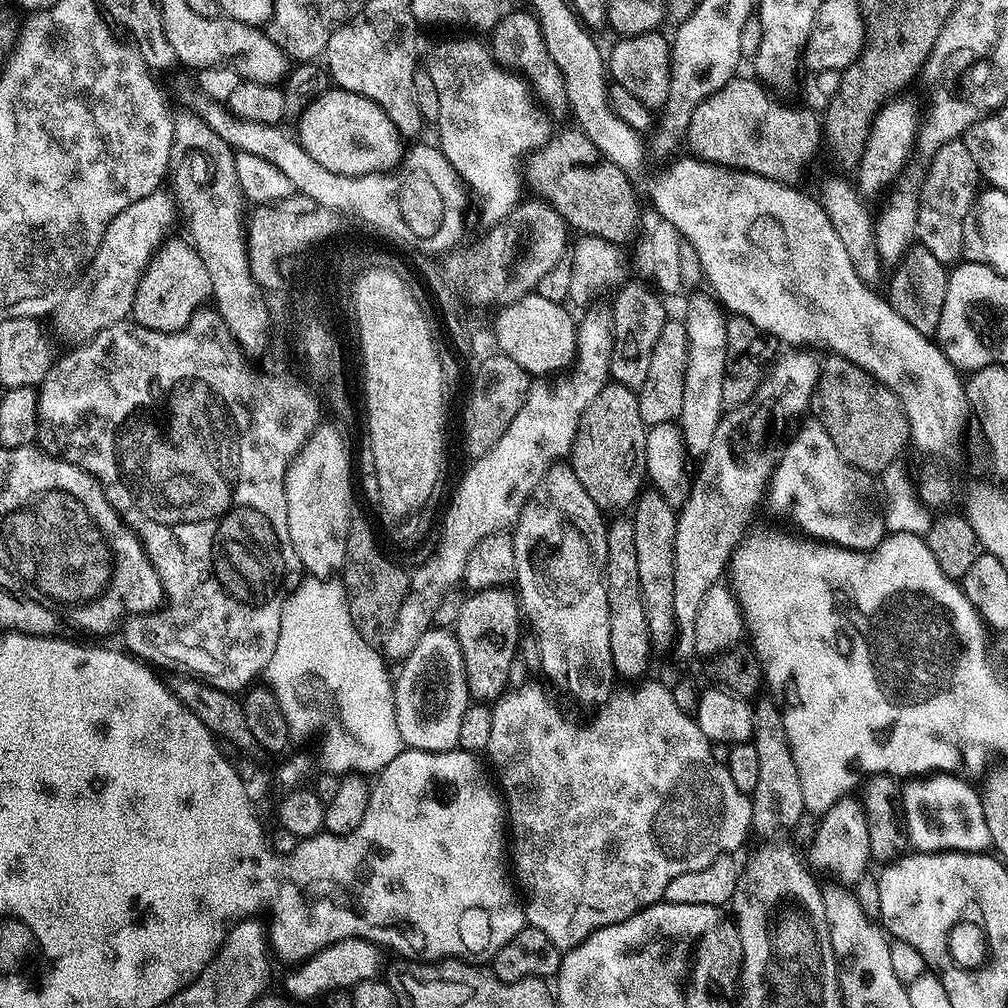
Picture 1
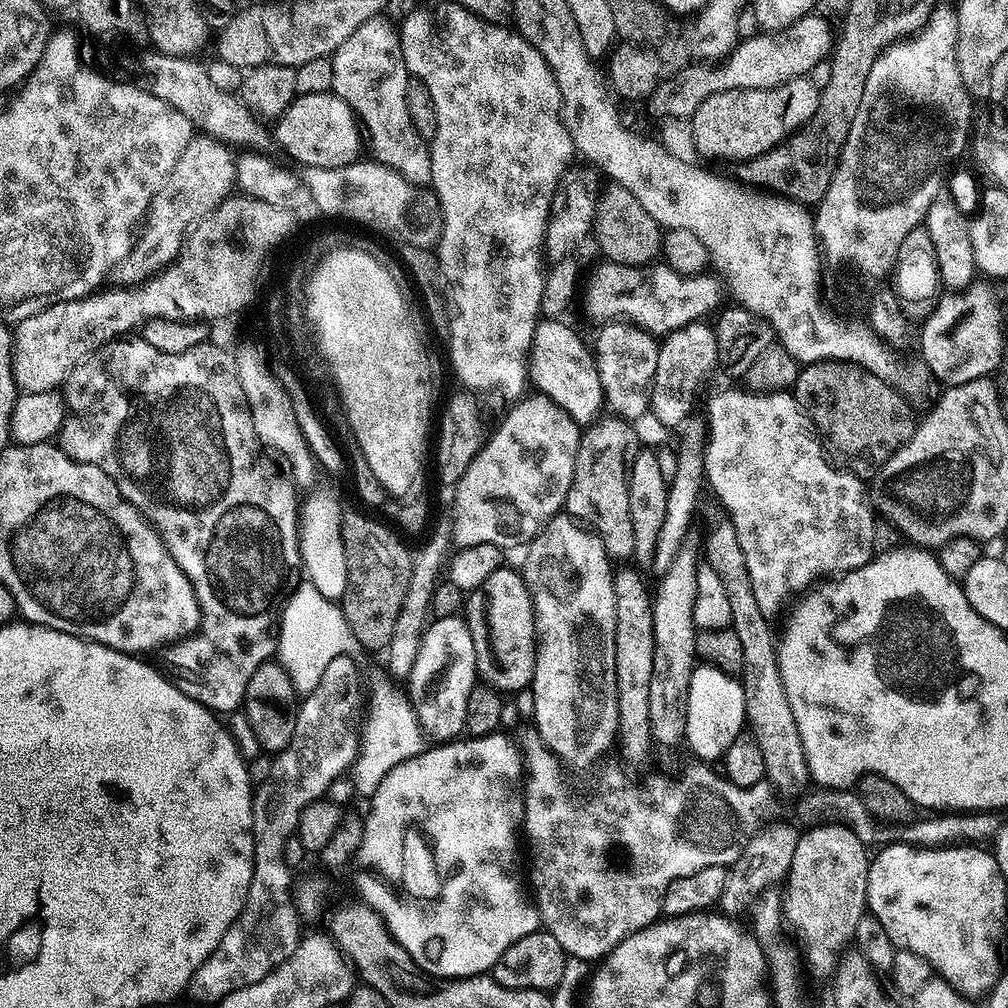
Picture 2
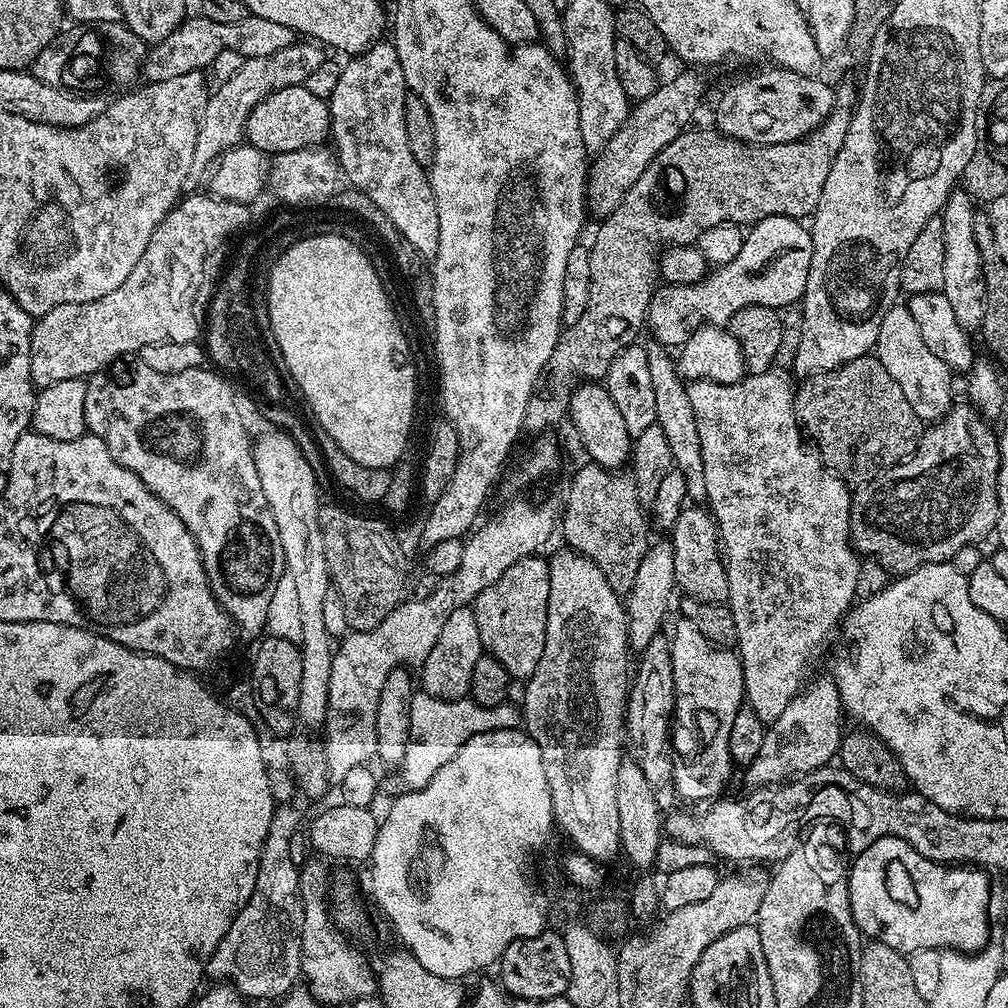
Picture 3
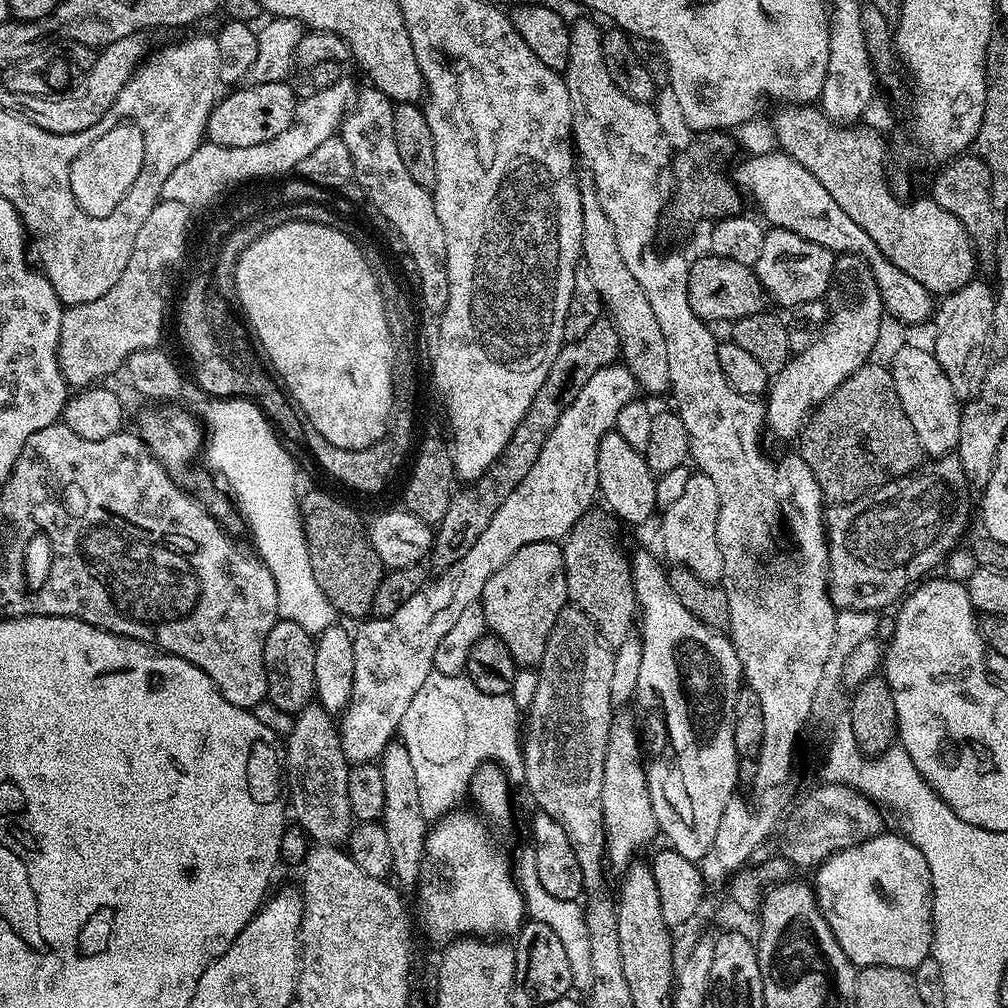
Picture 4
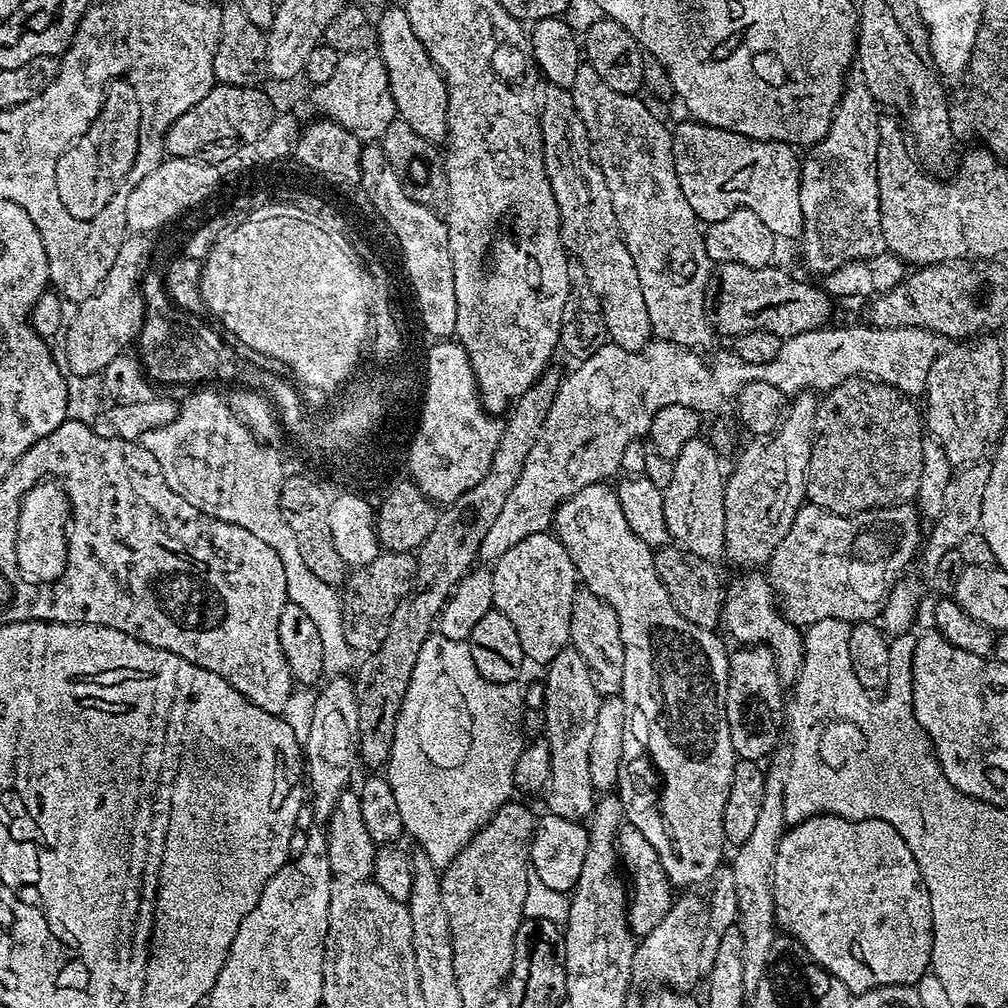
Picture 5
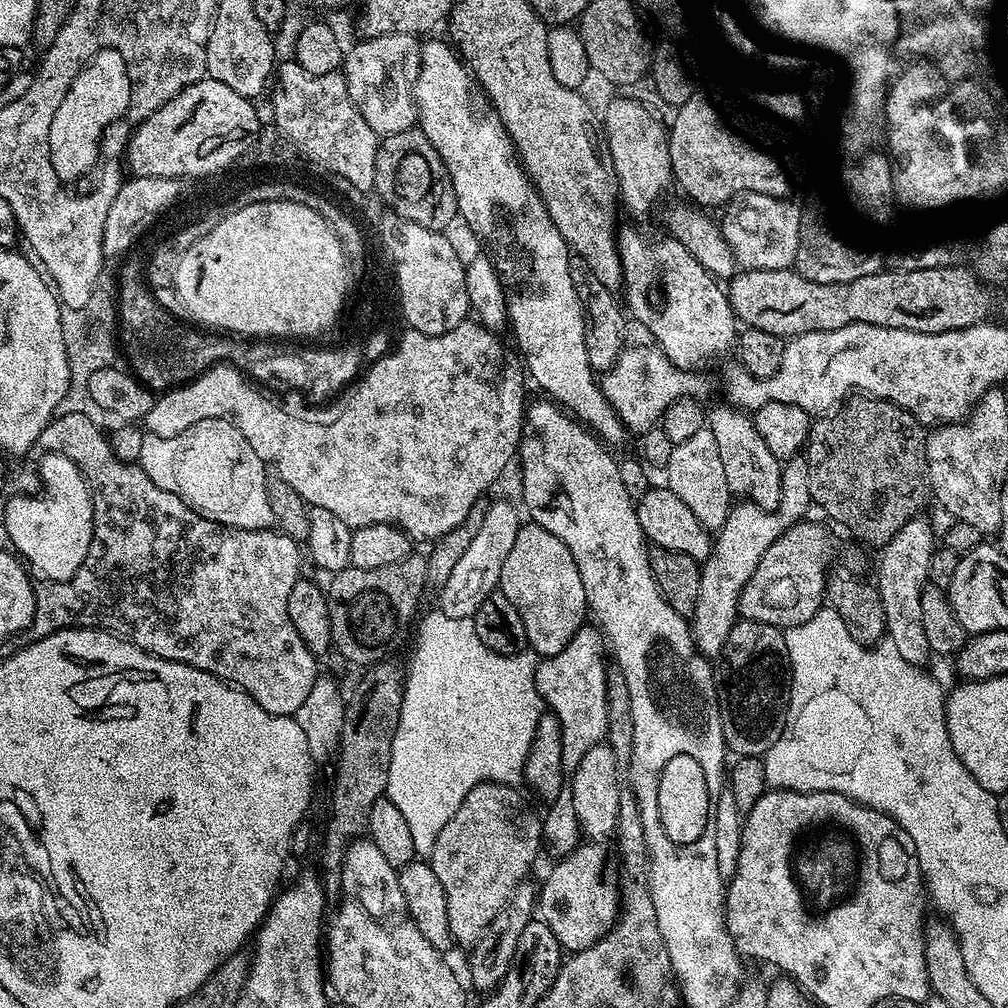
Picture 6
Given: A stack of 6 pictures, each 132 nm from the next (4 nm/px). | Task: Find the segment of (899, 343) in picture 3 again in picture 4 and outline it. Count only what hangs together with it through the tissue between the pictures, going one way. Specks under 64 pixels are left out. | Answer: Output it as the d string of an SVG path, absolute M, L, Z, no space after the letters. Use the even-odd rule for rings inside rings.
M900 348L892 356L890 371L894 378L894 390L898 390L898 402L918 434L923 455L939 458L955 453L960 437L961 401L956 401L956 388L953 377L947 376L938 362L935 351L924 348Z

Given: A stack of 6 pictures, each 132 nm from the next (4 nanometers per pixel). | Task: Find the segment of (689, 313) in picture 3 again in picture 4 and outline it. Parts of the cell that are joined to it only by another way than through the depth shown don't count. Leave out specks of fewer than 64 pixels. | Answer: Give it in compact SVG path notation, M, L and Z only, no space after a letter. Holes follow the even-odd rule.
M769 227L764 233L762 254L758 254L754 271L765 293L771 299L773 296L785 310L791 310L811 300L827 297L836 262L837 257L832 251L818 246L818 242L810 242L802 234L785 228Z

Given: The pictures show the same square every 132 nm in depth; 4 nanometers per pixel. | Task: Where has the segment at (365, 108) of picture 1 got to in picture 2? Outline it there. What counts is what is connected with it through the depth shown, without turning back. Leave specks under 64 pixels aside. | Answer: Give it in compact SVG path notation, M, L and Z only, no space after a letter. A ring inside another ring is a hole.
M319 92L318 94L306 94L305 96L297 95L296 99L293 100L292 105L288 107L284 113L278 117L275 121L276 132L274 128L274 140L280 143L280 148L288 156L293 156L298 163L302 164L306 168L337 168L338 166L346 166L347 164L355 164L357 160L361 159L362 156L362 129L356 119L356 115L350 110L350 106L342 98L338 98L336 93L330 92Z

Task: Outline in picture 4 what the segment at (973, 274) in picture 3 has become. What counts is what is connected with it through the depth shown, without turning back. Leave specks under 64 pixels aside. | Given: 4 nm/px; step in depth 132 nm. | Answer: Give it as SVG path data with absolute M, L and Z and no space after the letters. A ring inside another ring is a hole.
M974 278L962 290L952 292L939 301L934 312L936 345L934 351L942 370L947 376L959 378L963 372L979 373L985 367L988 342L992 338L994 302L996 293L993 285L983 284Z

